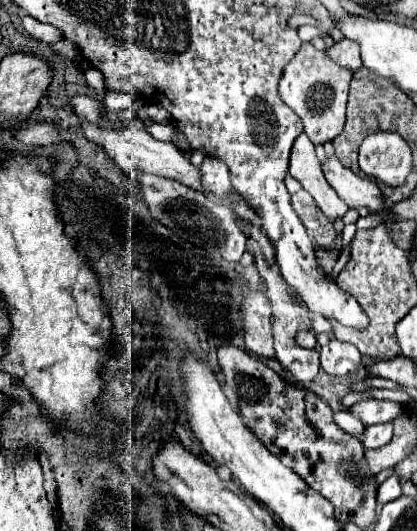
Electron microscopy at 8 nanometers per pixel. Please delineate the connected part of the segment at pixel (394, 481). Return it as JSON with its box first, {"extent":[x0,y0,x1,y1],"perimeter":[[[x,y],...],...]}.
{"extent":[377,473,401,509],"perimeter":[[[393,473],[389,479],[385,479],[385,481],[379,485],[379,493],[377,493],[377,505],[379,505],[381,509],[385,503],[389,503],[389,501],[397,499],[399,495],[401,495],[399,477]]]}

